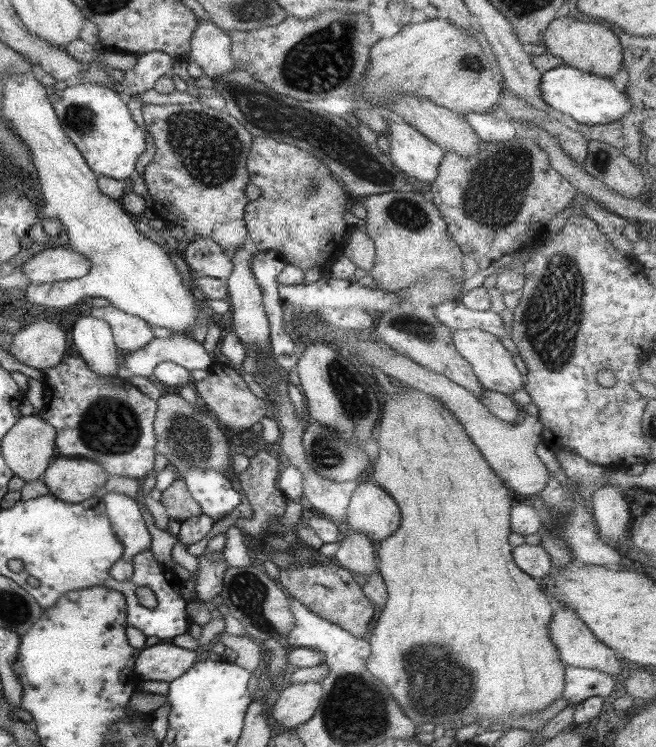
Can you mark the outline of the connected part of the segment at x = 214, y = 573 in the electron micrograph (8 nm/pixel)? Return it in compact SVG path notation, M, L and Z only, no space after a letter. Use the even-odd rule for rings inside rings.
M222 552L203 554L197 557L198 576L194 585L194 600L209 602L213 596L217 596L222 589L223 571L226 564Z

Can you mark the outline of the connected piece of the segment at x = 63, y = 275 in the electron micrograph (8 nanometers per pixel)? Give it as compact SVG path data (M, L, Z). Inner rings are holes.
M59 242L29 257L21 266L27 287L81 278L88 271L88 260Z

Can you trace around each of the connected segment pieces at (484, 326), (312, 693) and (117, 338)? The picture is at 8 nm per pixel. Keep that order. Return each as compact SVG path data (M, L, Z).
M446 300L432 308L436 319L451 331L479 328L494 337L509 335L507 329L497 313L489 311L469 310L460 300Z
M318 682L288 684L273 704L271 718L281 728L294 730L311 718L322 696L323 691Z
M111 304L97 310L93 308L89 314L109 325L113 342L121 354L139 350L153 338L150 325L140 318L117 310Z

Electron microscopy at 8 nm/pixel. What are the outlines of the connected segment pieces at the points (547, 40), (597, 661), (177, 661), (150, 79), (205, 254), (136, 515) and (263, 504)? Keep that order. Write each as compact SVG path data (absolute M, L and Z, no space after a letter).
M570 16L554 17L543 33L543 44L549 54L560 58L562 64L572 66L579 72L595 76L612 76L622 68L622 48L619 39L598 20L577 21Z
M554 605L554 613L547 628L549 628L549 640L557 648L559 660L565 666L598 670L599 672L604 672L611 678L621 676L621 670L623 668L616 659L617 656L615 653L597 641L593 637L592 632L583 625L583 622L579 620L579 617L570 608Z
M159 644L139 651L134 673L143 680L160 680L170 683L185 674L195 662L197 651L178 648L173 644Z
M159 51L139 54L137 62L124 72L120 83L112 88L122 98L149 90L160 76L171 70L175 58Z
M197 239L188 243L183 251L183 260L199 275L227 279L232 271L231 255L209 239Z
M107 492L102 496L105 512L116 539L122 544L125 560L150 550L151 537L144 523L139 501L124 494Z
M258 450L249 459L249 466L245 472L238 475L238 481L240 487L245 493L247 500L252 508L251 519L238 518L235 522L235 526L245 534L248 539L250 536L255 536L261 532L267 530L269 521L275 520L277 517L281 517L284 508L286 507L287 498L277 487L277 477L279 474L279 460L271 456L268 451Z

